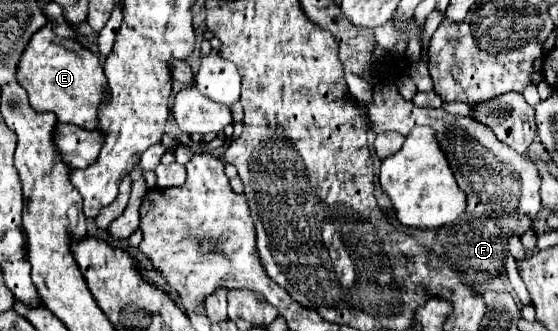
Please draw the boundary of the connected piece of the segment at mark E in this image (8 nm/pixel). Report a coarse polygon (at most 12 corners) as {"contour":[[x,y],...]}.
{"contour":[[50,22],[16,82],[34,110],[96,128],[100,58]]}

